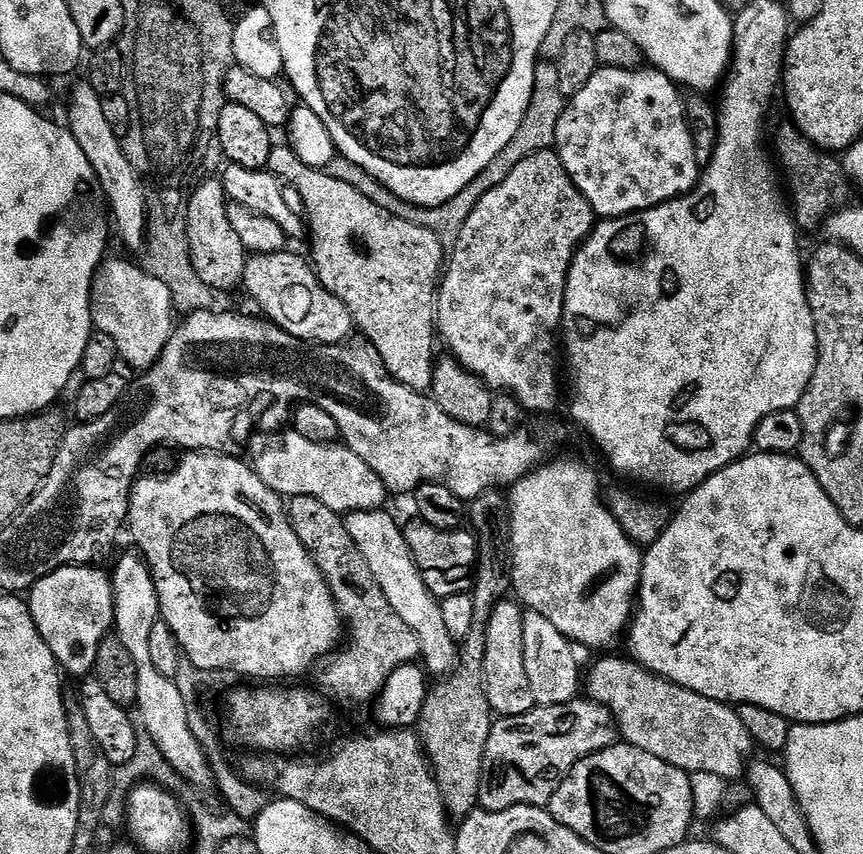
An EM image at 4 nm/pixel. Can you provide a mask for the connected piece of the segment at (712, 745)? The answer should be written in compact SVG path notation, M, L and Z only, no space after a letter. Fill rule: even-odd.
M600 661L590 676L589 697L620 717L618 728L625 741L691 775L736 780L755 759L755 738L733 705L662 679L633 661Z

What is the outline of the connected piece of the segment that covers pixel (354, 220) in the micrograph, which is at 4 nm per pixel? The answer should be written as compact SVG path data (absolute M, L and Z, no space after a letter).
M273 147L268 168L276 176L296 184L297 194L308 207L306 216L310 221L310 239L314 250L312 260L320 283L324 287L334 288L336 295L344 300L351 310L355 327L363 331L366 340L379 347L384 364L394 379L416 392L431 391L438 363L436 336L438 340L439 289L442 284L440 271L446 268L444 240L430 229L398 218L391 207L383 208L375 204L354 185L336 176L327 176L327 171L307 168L287 147L284 148Z

